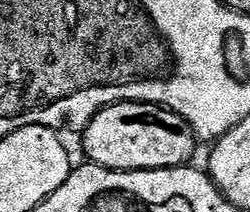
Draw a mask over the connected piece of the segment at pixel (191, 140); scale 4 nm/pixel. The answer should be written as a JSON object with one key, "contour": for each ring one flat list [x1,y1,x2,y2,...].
{"contour":[[113,103,102,109,85,128,85,159,112,171,158,171,194,162,199,140,179,113,155,103]]}

